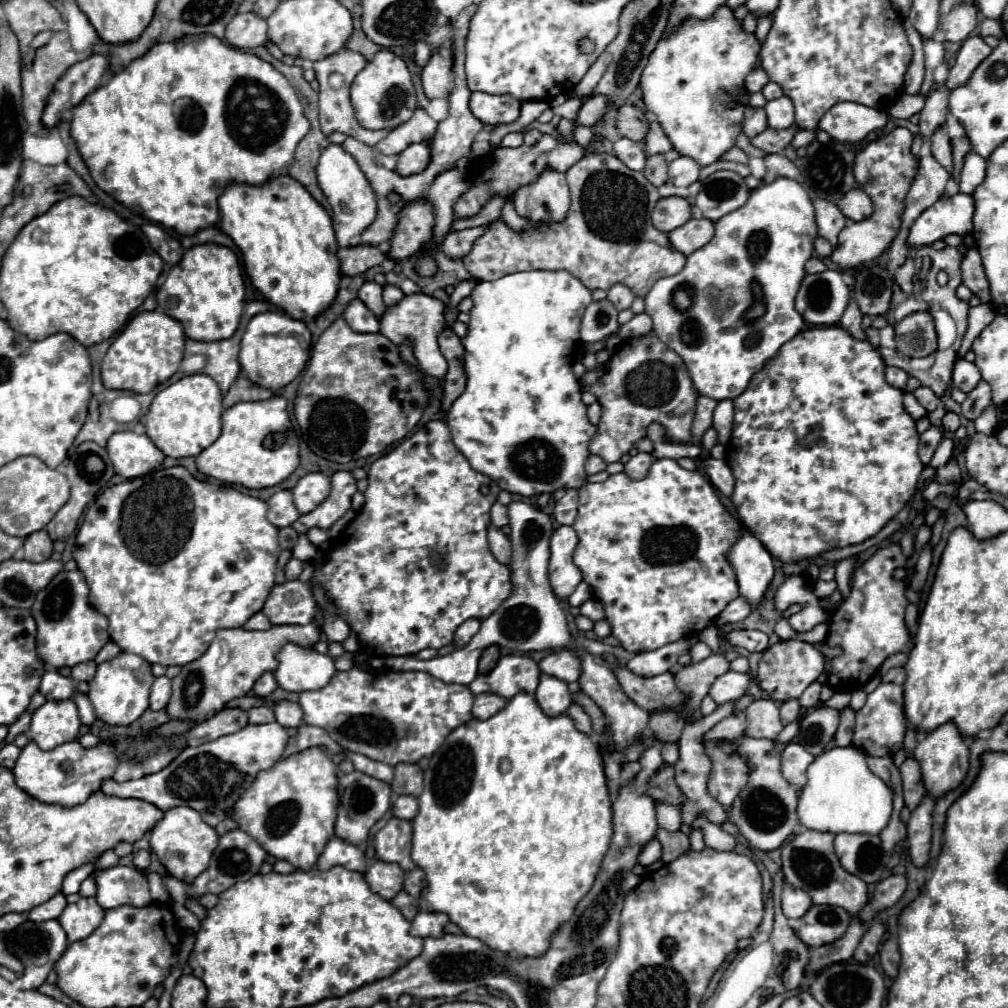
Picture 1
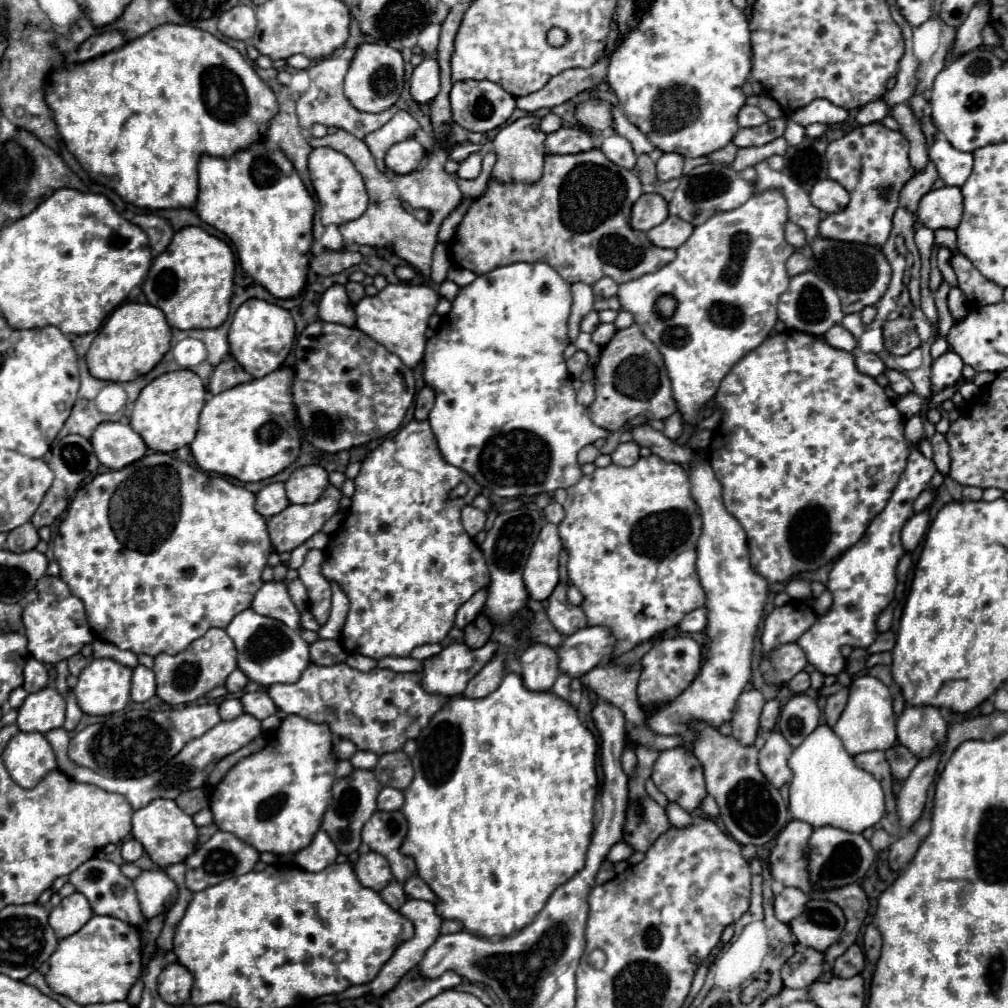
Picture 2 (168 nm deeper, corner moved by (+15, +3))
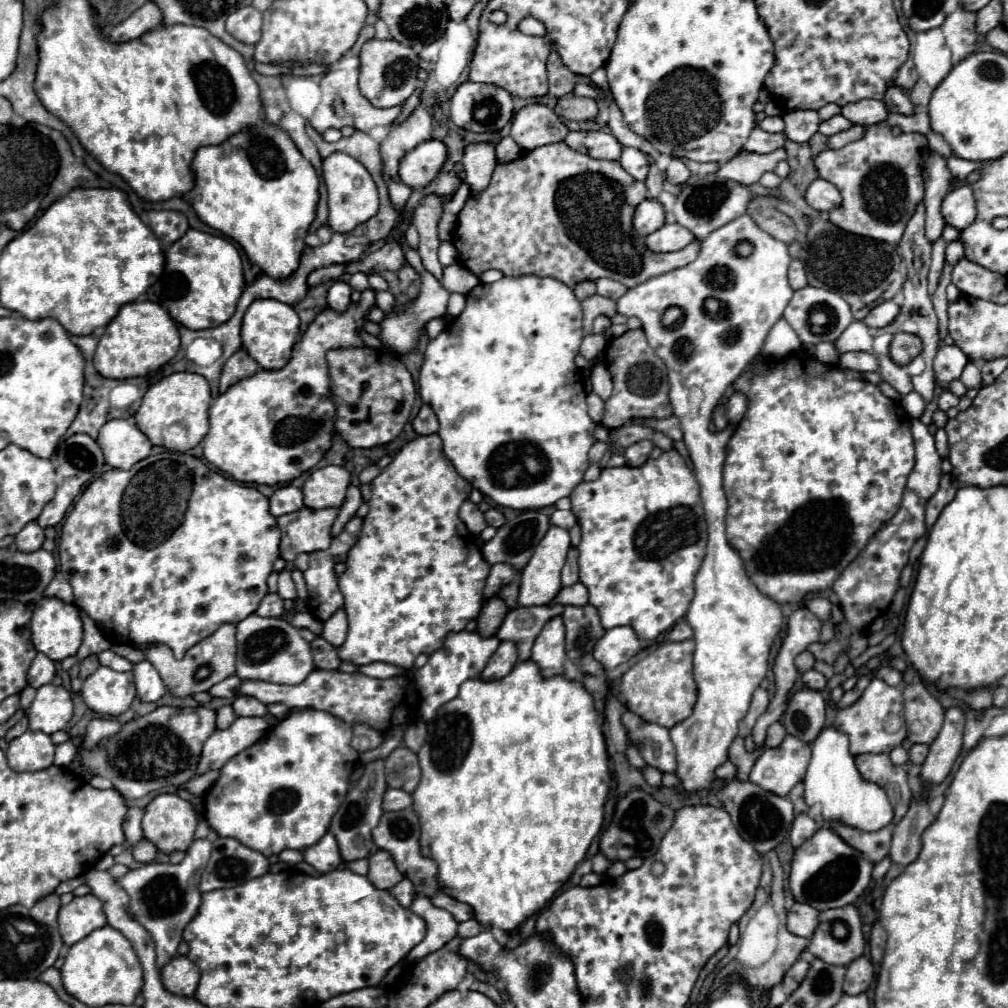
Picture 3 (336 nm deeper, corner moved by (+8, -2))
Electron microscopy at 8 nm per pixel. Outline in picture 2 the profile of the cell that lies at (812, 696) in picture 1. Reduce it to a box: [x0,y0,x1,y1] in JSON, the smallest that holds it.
[788,672,810,694]

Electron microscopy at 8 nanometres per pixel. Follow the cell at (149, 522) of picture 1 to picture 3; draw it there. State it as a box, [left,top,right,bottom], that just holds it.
[59,453,281,659]

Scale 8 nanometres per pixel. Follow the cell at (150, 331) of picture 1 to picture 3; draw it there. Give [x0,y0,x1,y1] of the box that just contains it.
[95,301,179,379]

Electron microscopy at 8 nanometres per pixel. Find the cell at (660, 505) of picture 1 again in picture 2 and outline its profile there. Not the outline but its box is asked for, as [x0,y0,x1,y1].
[558,454,704,644]

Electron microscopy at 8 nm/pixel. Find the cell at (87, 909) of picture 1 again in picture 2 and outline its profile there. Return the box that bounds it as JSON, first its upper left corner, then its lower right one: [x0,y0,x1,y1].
[50,892,92,938]

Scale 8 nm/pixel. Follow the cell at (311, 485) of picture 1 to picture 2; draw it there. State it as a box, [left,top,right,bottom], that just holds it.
[286,466,328,504]

